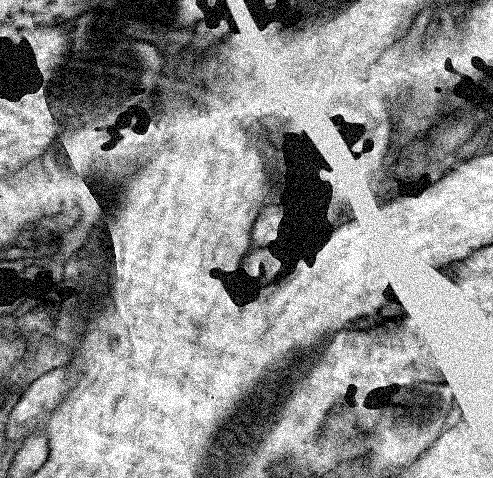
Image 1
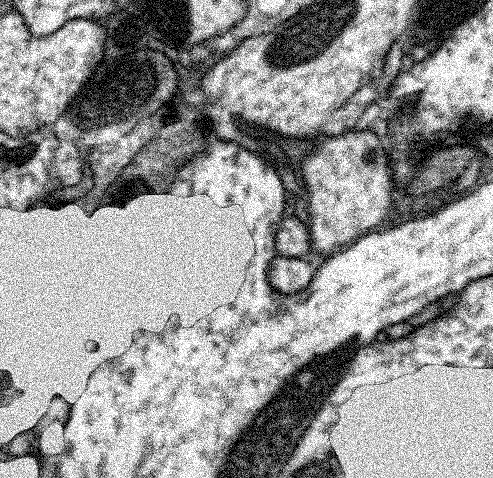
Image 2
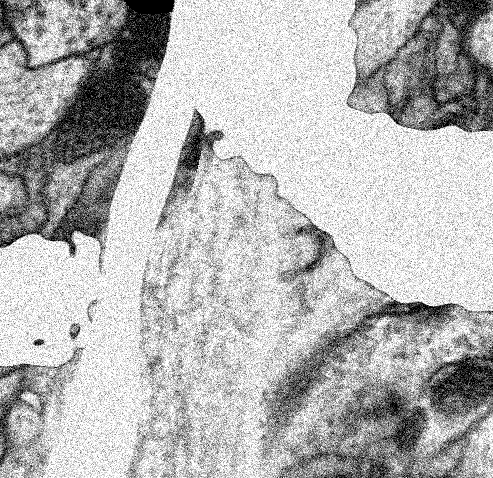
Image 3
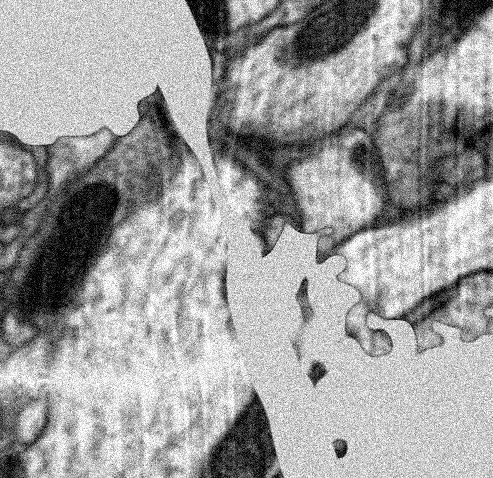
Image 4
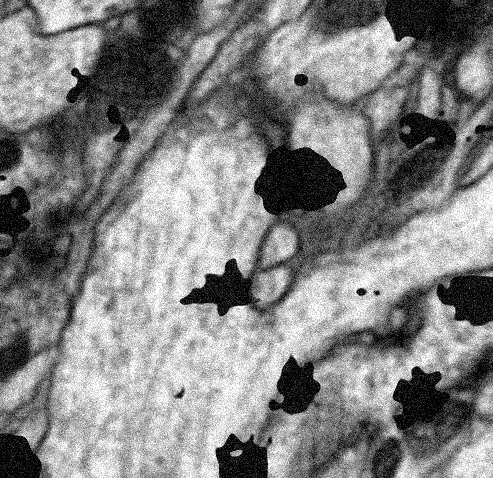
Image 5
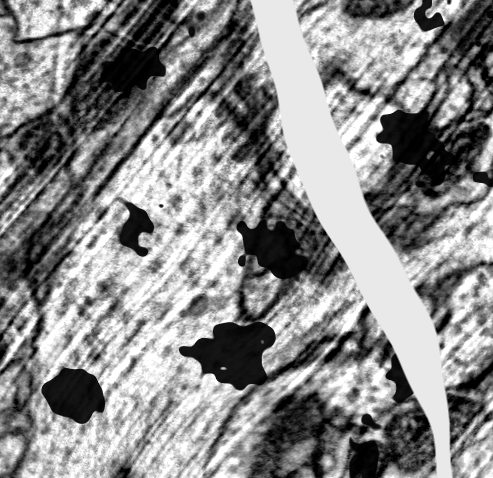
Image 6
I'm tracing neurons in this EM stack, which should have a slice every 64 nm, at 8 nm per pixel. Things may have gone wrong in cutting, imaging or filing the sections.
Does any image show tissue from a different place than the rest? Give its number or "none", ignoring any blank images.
none

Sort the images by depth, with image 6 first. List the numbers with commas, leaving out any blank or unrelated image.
6, 5, 3, 1, 2, 4

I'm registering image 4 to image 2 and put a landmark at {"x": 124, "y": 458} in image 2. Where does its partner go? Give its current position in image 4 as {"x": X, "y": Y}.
{"x": 107, "y": 465}

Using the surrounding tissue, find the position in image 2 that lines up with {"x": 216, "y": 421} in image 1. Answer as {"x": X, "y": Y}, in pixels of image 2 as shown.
{"x": 241, "y": 431}

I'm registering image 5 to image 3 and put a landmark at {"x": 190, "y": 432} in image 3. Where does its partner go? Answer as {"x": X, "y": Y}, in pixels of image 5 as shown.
{"x": 147, "y": 432}

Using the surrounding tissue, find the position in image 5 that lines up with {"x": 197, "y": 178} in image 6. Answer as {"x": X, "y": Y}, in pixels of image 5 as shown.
{"x": 220, "y": 171}

